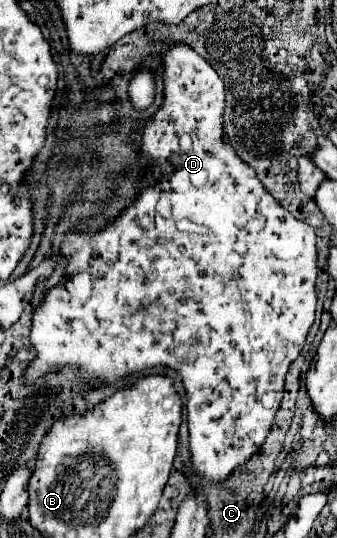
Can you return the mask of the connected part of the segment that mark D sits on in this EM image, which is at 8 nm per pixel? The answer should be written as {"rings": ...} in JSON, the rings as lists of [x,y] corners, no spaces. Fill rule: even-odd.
{"rings":[[[185,45],[173,47],[167,51],[165,57],[165,71],[163,71],[163,83],[165,83],[165,99],[157,115],[147,121],[143,131],[143,155],[139,157],[141,163],[149,165],[149,173],[145,177],[145,189],[135,199],[135,203],[125,209],[123,215],[115,219],[105,231],[97,233],[95,237],[83,235],[83,233],[69,233],[63,239],[63,257],[67,259],[67,281],[49,289],[45,295],[43,305],[33,315],[33,329],[31,329],[31,343],[37,349],[37,357],[27,369],[25,379],[29,383],[47,377],[51,371],[59,371],[65,365],[79,367],[79,375],[85,383],[97,383],[97,381],[117,381],[119,377],[135,371],[143,371],[147,367],[165,365],[175,371],[179,371],[187,399],[189,399],[189,445],[191,445],[191,459],[195,465],[197,475],[221,483],[225,477],[231,475],[231,471],[243,463],[249,461],[253,453],[263,445],[267,439],[267,433],[273,425],[277,407],[283,397],[283,385],[285,385],[285,373],[289,365],[299,357],[305,337],[309,333],[309,327],[315,321],[315,279],[317,279],[317,249],[315,249],[315,231],[303,223],[295,221],[291,213],[287,213],[261,185],[261,181],[255,177],[255,171],[249,165],[243,165],[239,157],[235,157],[235,151],[227,141],[223,139],[223,107],[225,107],[225,85],[215,73],[215,69],[199,57],[193,49],[187,49]]]}

